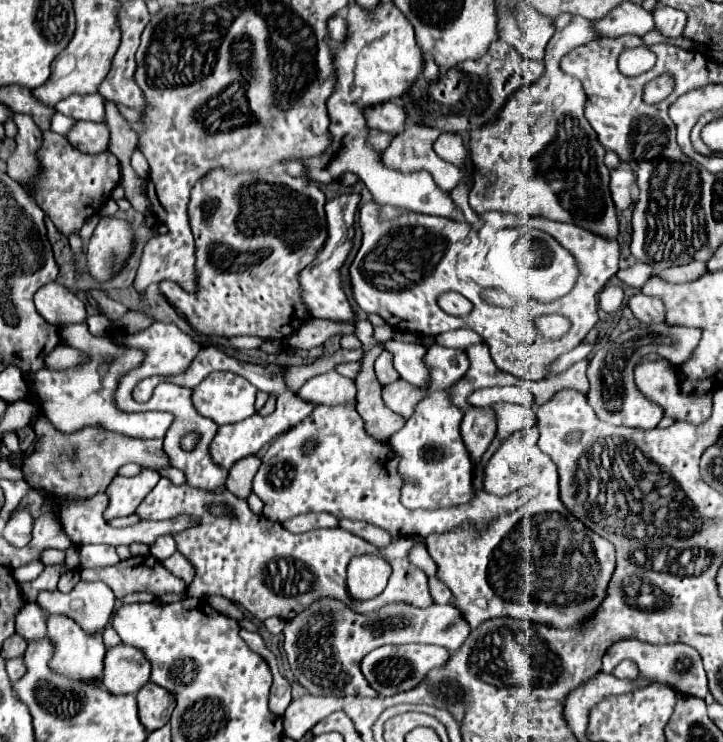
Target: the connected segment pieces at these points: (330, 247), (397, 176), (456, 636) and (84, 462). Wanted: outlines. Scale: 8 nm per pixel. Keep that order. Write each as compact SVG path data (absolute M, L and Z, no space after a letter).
M349 193L348 195L340 195L336 199L330 199L324 205L326 211L326 223L328 223L328 237L322 245L322 249L318 251L318 259L314 259L306 269L300 271L298 275L298 293L300 293L300 301L302 305L308 309L308 313L312 317L320 317L320 319L332 319L332 321L348 321L352 317L352 309L350 309L350 299L348 299L348 289L346 289L346 281L340 277L338 269L340 265L346 261L350 245L352 245L352 237L354 237L354 213L358 210L360 195Z
M358 3L348 5L348 35L342 47L334 55L336 83L334 93L326 101L330 117L330 149L314 157L302 157L306 175L314 183L330 183L346 171L356 173L370 189L376 203L388 203L394 207L404 207L416 213L430 213L450 217L454 211L454 201L448 193L440 191L426 171L400 173L386 169L380 163L380 153L372 151L366 143L366 123L362 109L368 105L384 103L388 99L400 97L416 81L424 55L416 43L414 27L406 17L394 7L394 3L378 3L374 9L364 9Z
M334 597L316 599L308 605L302 613L298 613L292 621L284 627L284 651L290 663L290 669L296 681L310 693L310 695L362 695L362 697L376 697L376 693L366 685L366 679L360 673L360 659L380 645L402 645L402 643L426 643L426 645L440 645L454 653L470 633L470 625L460 617L460 611L452 605L432 605L432 607L414 607L410 603L390 603L378 611L360 615L350 609L346 603Z
M42 413L32 419L32 429L36 433L36 441L24 453L22 473L28 485L46 497L92 497L98 491L104 491L116 471L126 463L138 463L140 467L148 469L168 467L162 441L126 439L122 435L90 427L74 435L58 435L58 431L54 431L54 427L42 419Z

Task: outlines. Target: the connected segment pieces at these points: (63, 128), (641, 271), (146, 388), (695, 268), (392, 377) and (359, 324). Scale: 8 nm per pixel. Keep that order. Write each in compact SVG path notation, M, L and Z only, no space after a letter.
M54 113L52 123L50 123L50 129L52 129L54 133L66 135L66 133L70 131L70 127L72 127L72 125L74 125L74 119L70 119L70 117L62 115L62 113Z
M636 263L636 265L632 265L632 267L624 269L624 271L618 271L616 275L618 275L618 279L620 279L622 283L626 283L628 287L640 289L640 287L652 277L652 267L648 267L648 265L644 265L644 263Z
M146 377L146 379L142 379L142 381L134 387L132 397L138 399L138 401L148 401L150 395L152 395L152 389L154 389L156 383L160 383L160 381L162 381L162 377Z
M694 261L688 265L680 265L680 267L668 267L668 269L660 271L660 275L662 275L662 279L666 279L670 283L684 283L684 281L690 281L690 279L696 279L698 275L702 275L704 269L706 269L704 263Z
M382 351L382 355L376 359L376 367L374 369L376 369L376 377L378 377L382 387L386 387L386 385L390 385L390 383L400 379L400 375L394 369L392 361L394 361L394 355L390 351Z
M358 319L358 321L354 321L354 325L356 325L356 337L362 341L362 345L364 347L368 347L368 345L376 345L376 341L372 339L372 325L370 325L370 321L366 321L366 319Z

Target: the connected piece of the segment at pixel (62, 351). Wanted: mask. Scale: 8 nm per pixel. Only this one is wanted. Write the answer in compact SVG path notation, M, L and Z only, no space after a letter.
M60 343L60 347L56 347L50 355L46 355L44 365L50 369L68 369L72 365L78 365L84 361L84 355L64 343Z

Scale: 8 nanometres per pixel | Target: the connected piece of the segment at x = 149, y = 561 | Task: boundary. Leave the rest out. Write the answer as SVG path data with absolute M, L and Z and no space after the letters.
M138 555L138 557L130 557L126 561L120 561L116 563L116 567L98 567L98 569L86 569L86 571L80 571L80 579L82 581L102 581L106 583L116 599L124 599L126 595L130 593L152 593L154 597L160 597L160 595L166 595L166 593L176 593L176 595L182 595L186 593L186 585L174 577L170 571L164 569L164 565L160 561L156 561L152 555Z

